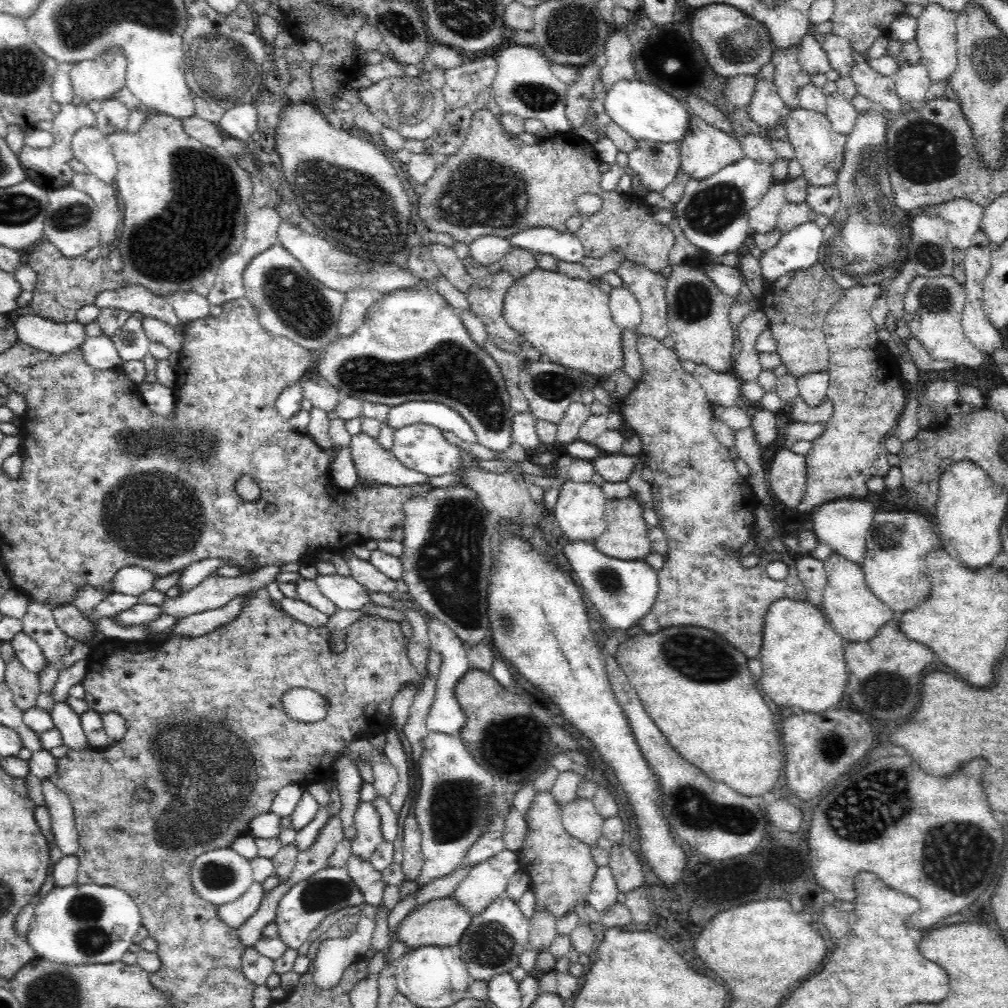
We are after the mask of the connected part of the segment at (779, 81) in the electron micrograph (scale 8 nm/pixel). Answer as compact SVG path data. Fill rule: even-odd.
M799 46L779 51L771 58L775 66L774 84L783 103L792 110L800 107L799 90L811 82L811 76L800 68L798 62Z

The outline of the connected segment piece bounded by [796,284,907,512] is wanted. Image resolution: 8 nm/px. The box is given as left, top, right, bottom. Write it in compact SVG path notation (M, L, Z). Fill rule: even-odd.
M879 284L849 288L833 303L825 317L823 330L830 354L827 398L832 403L833 414L824 424L824 432L812 441L810 452L805 456L806 492L800 504L796 506L796 510L800 512L840 499L866 499L869 494L866 480L874 476L885 477L890 470L891 466L887 461L889 453L883 442L896 428L907 397L898 367L898 355L890 345L878 338L876 323L871 318L872 305L884 292Z

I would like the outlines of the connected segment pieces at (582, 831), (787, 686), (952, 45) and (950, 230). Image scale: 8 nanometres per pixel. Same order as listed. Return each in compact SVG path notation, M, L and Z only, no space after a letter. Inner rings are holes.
M578 797L560 812L566 833L589 847L597 844L596 840L603 835L603 818L596 811L593 800Z
M788 598L776 600L776 603L768 607L764 618L763 643L758 658L762 663L759 684L764 694L778 706L798 706L814 714L822 714L824 710L838 706L844 696L846 682L851 678L844 660L843 642L844 639L831 627L829 620L818 607L806 601Z
M928 4L916 18L918 30L915 39L921 52L919 62L928 69L929 79L933 83L948 81L955 71L957 64L956 17L955 12L944 10L938 4Z
M964 198L942 204L938 215L945 222L948 240L954 248L965 250L969 247L972 236L981 229L983 210L983 206Z

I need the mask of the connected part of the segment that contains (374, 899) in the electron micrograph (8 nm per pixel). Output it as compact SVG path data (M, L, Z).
M352 855L345 866L350 879L358 885L364 896L364 903L373 907L381 906L385 886L381 873L377 872L370 862L356 859Z

